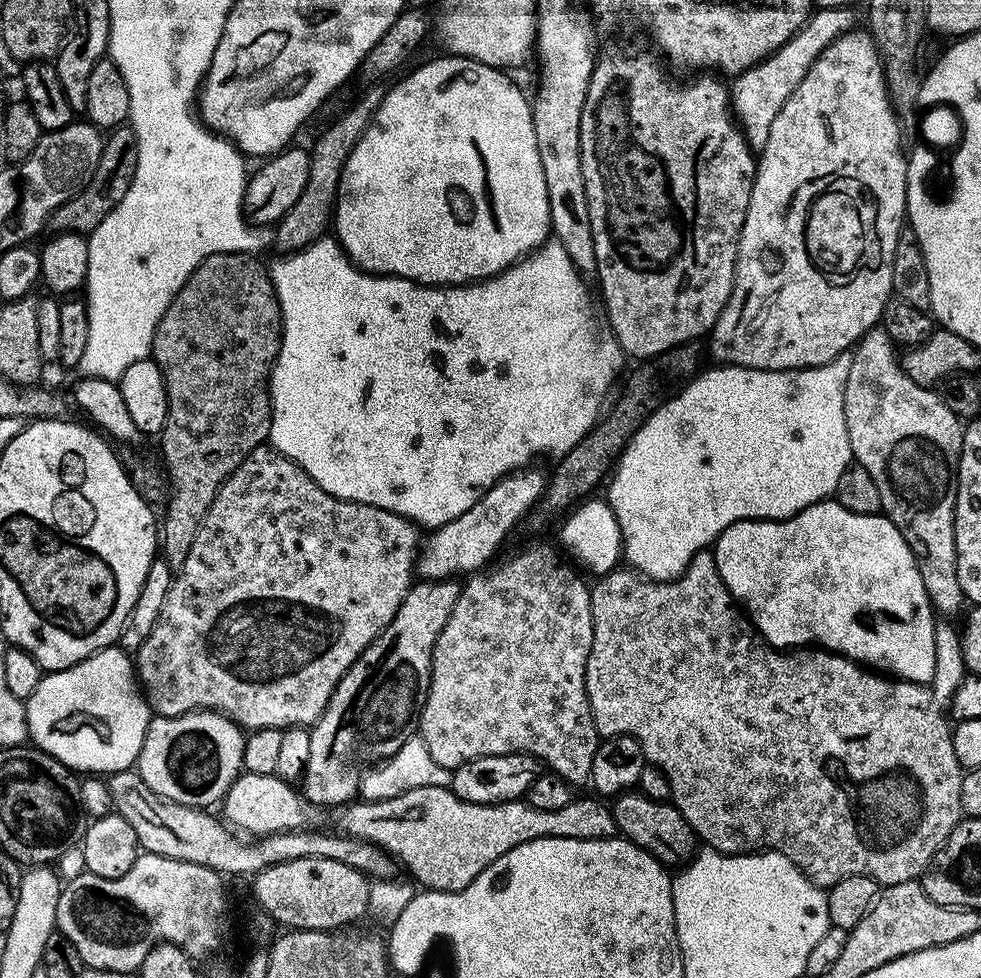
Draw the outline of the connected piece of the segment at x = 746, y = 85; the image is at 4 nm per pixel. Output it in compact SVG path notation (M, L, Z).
M851 7L813 11L813 16L811 13L782 47L775 48L765 60L759 60L731 81L730 111L749 148L759 150L766 146L766 138L770 138L770 126L774 118L778 118L778 110L782 110L790 94L794 94L822 50L842 33L853 31L852 11Z

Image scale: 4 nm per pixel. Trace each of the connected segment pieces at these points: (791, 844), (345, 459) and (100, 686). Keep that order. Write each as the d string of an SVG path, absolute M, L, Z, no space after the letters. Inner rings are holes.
M613 570L613 571L611 571L611 572L609 572L609 573L607 573L607 574L604 574L604 575L601 575L601 576L600 576L600 577L599 577L599 579L597 579L597 580L600 580L600 581L598 581L598 582L597 582L597 584L595 584L595 583L593 583L593 584L592 584L592 585L591 585L591 588L590 588L590 591L591 591L591 594L592 594L592 621L593 621L593 622L594 622L594 638L593 638L593 639L592 639L592 640L591 640L591 650L590 650L590 658L589 658L589 659L588 659L588 661L587 661L587 662L586 662L586 674L585 674L585 675L584 675L584 685L585 685L585 686L586 686L586 690L587 690L587 691L588 691L588 701L589 701L589 702L590 702L590 710L591 710L591 711L592 711L592 717L593 717L593 718L594 718L594 726L595 726L595 727L596 727L596 731L597 731L597 733L599 733L599 735L600 735L600 736L601 736L601 737L604 737L604 738L607 738L607 737L614 737L614 736L632 736L632 737L633 737L633 738L634 738L634 739L636 739L636 740L637 740L637 742L638 742L638 743L640 743L640 744L641 744L641 750L643 750L643 752L644 752L644 759L645 759L645 761L647 761L647 763L648 763L648 764L649 764L649 765L651 765L651 766L652 766L652 764L653 764L653 766L654 766L654 767L656 767L656 768L661 768L661 770L662 770L662 771L664 771L664 776L665 776L665 778L666 778L666 779L668 779L668 784L669 784L669 786L670 786L670 787L672 787L672 796L670 796L670 800L671 800L671 803L673 803L673 804L675 804L675 806L676 806L676 808L677 808L677 809L678 809L678 811L679 811L679 812L681 812L681 813L682 813L682 814L683 814L683 816L684 816L684 817L685 817L685 818L686 818L686 822L687 822L687 823L688 823L688 824L689 824L689 825L690 825L690 826L691 826L691 827L692 827L692 830L693 830L693 832L695 832L695 833L696 833L696 835L697 835L697 837L699 837L699 839L700 839L700 840L701 840L701 841L703 841L703 843L704 843L704 840L705 840L705 842L706 842L706 843L708 843L708 844L705 844L705 845L707 845L707 847L708 847L708 848L709 848L709 849L712 849L712 850L715 850L715 851L718 851L718 852L722 852L722 853L725 853L725 854L748 854L748 853L751 853L751 852L752 852L752 851L753 851L753 850L756 850L756 849L759 849L759 848L760 848L760 847L761 847L761 846L764 846L764 845L767 845L767 847L768 847L768 848L769 848L769 849L772 849L772 850L775 850L775 851L777 851L777 852L780 852L780 853L781 853L781 854L782 854L782 855L784 855L784 856L785 856L785 857L786 857L786 858L790 858L790 862L794 862L794 866L795 866L795 867L796 867L796 868L798 868L798 869L800 869L800 871L801 871L801 872L803 872L803 873L804 873L804 875L805 875L805 876L807 876L807 877L808 877L808 879L809 879L809 880L811 880L811 881L812 881L812 883L813 883L813 884L815 884L815 885L816 885L816 887L817 887L817 888L822 888L822 889L825 889L825 890L827 890L827 889L829 889L829 888L831 888L831 887L832 887L832 885L833 885L833 884L836 884L836 883L838 883L838 881L840 881L840 880L841 880L841 879L842 879L842 878L846 878L846 877L847 877L847 876L871 876L871 877L872 877L872 879L873 879L873 880L875 880L875 881L877 881L877 882L879 882L879 883L880 883L880 884L881 884L881 885L884 885L884 886L887 886L887 885L890 885L890 884L901 884L901 883L902 883L902 882L906 882L906 881L907 881L907 880L916 880L916 879L917 879L917 878L920 878L920 877L923 877L923 875L924 875L924 873L925 873L925 872L927 872L927 871L928 871L928 869L929 869L929 867L930 867L930 865L931 865L931 864L932 864L932 863L933 863L933 860L934 860L934 857L935 857L935 855L936 855L936 853L937 853L937 852L939 852L939 850L940 850L940 847L942 847L942 845L944 845L944 843L945 843L945 842L946 842L946 841L947 841L947 840L948 840L948 836L949 836L949 834L950 834L950 833L952 833L952 832L953 832L953 831L954 831L954 830L955 830L955 829L956 829L956 825L957 825L957 824L959 824L959 823L960 823L960 821L961 821L961 819L962 819L962 809L961 809L961 807L960 807L960 781L961 781L961 779L962 779L962 769L961 769L961 767L960 767L960 763L959 763L959 762L958 762L958 758L957 758L957 757L956 757L956 755L955 755L955 754L954 754L954 742L953 742L953 741L952 741L952 728L951 728L951 727L950 727L950 720L949 720L949 717L948 717L948 716L947 716L947 715L945 715L945 713L944 713L944 716L945 716L945 717L944 717L944 716L943 716L943 714L942 714L942 713L940 713L940 708L939 708L939 706L938 706L938 705L936 705L936 700L935 700L935 698L934 698L934 697L932 697L932 692L931 692L931 691L932 691L932 690L933 690L933 689L932 689L932 688L931 688L931 687L928 687L928 686L925 686L925 685L922 685L922 684L912 684L912 683L910 683L910 682L909 682L909 680L902 680L902 679L899 679L899 678L885 678L885 677L884 677L884 676L883 676L883 675L880 675L880 674L877 674L877 673L876 673L876 672L875 672L875 671L872 671L872 670L865 670L865 669L864 669L864 668L863 668L863 667L861 667L861 665L859 665L859 664L857 664L857 663L855 663L855 662L853 662L853 661L851 661L851 660L849 660L849 659L848 659L848 657L847 657L847 656L841 656L841 655L839 655L839 654L832 654L832 655L829 655L829 656L828 656L828 657L827 657L827 658L828 658L828 659L829 659L829 660L828 660L828 663L826 663L826 662L822 662L822 660L820 660L820 661L818 661L818 656L817 656L817 653L816 653L816 652L815 652L815 651L812 651L812 650L810 650L810 670L808 670L808 668L804 668L804 670L802 670L802 678L800 678L800 672L794 672L794 650L792 650L792 676L776 676L776 692L774 692L774 688L772 688L772 694L770 694L770 690L768 690L768 692L766 692L766 688L768 688L768 682L766 682L766 678L764 678L764 672L756 672L756 670L754 670L754 666L752 666L752 664L754 664L754 660L752 660L752 657L745 657L745 658L728 658L728 646L726 646L726 642L712 642L712 644L708 644L708 646L680 646L680 642L682 642L682 636L680 636L680 634L682 634L682 622L684 622L684 620L688 620L688 618L690 618L690 620L696 620L696 618L700 618L700 616L698 616L698 614L700 614L700 612L698 612L698 610L702 610L702 608L696 608L696 596L694 596L694 594L690 594L690 582L688 582L688 578L681 578L681 576L677 576L677 577L676 577L676 579L674 579L674 580L649 580L649 579L647 579L647 578L641 578L641 577L638 577L638 576L637 576L637 575L634 575L634 574L633 574L633 573L632 573L632 572L631 572L631 571L628 571L628 572L629 572L629 573L628 573L628 572L620 572L620 571L621 571L621 570Z
M335 238L315 240L305 248L299 248L297 252L281 255L279 258L281 259L280 264L284 268L312 268L312 280L288 280L284 285L282 283L279 285L276 294L280 303L282 335L280 338L281 349L276 356L276 363L272 365L270 381L272 425L268 440L271 447L275 448L276 451L281 452L286 458L290 458L298 466L302 466L302 470L306 470L306 474L310 474L310 478L314 478L314 482L318 482L318 486L322 486L322 490L326 490L326 494L334 494L343 500L353 500L370 506L378 506L382 510L390 510L394 514L406 517L407 520L412 521L417 526L425 524L428 530L435 530L441 528L446 522L466 514L466 510L470 510L470 506L474 506L474 502L481 500L484 493L489 492L509 472L515 472L531 465L528 463L531 462L532 456L540 456L543 452L566 453L595 427L602 412L600 403L603 402L604 395L607 394L608 387L611 386L612 379L615 378L616 371L620 368L622 353L620 345L616 343L615 339L599 340L596 337L596 320L592 317L592 300L588 297L587 286L584 285L585 277L576 268L569 254L567 254L566 248L555 238L545 240L535 252L529 252L523 260L519 260L517 264L511 264L505 272L500 272L496 276L490 277L489 280L478 280L474 284L453 284L451 286L415 284L412 280L403 280L401 276L377 276L370 272L364 272L349 260L348 253L340 247L340 241Z
M123 647L104 648L72 668L47 673L34 694L28 697L26 707L31 743L40 751L50 753L69 770L88 772L84 774L111 774L131 769L139 761L150 709L134 671L133 657Z

